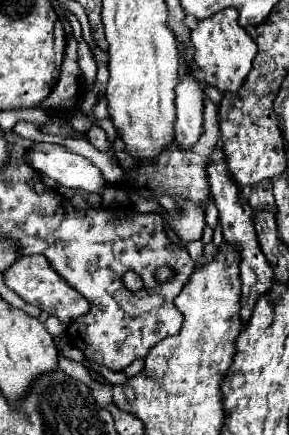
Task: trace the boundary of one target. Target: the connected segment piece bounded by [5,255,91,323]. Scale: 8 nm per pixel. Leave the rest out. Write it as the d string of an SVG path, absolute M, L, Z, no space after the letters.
M43 255L19 257L5 271L5 285L9 289L13 289L17 295L21 295L25 301L37 305L39 309L47 311L49 315L55 315L63 323L69 323L69 321L85 315L91 309L89 301L81 293L77 293L73 287L69 287L69 283L65 279L61 279L61 275L57 275L57 271L47 263L47 259Z

